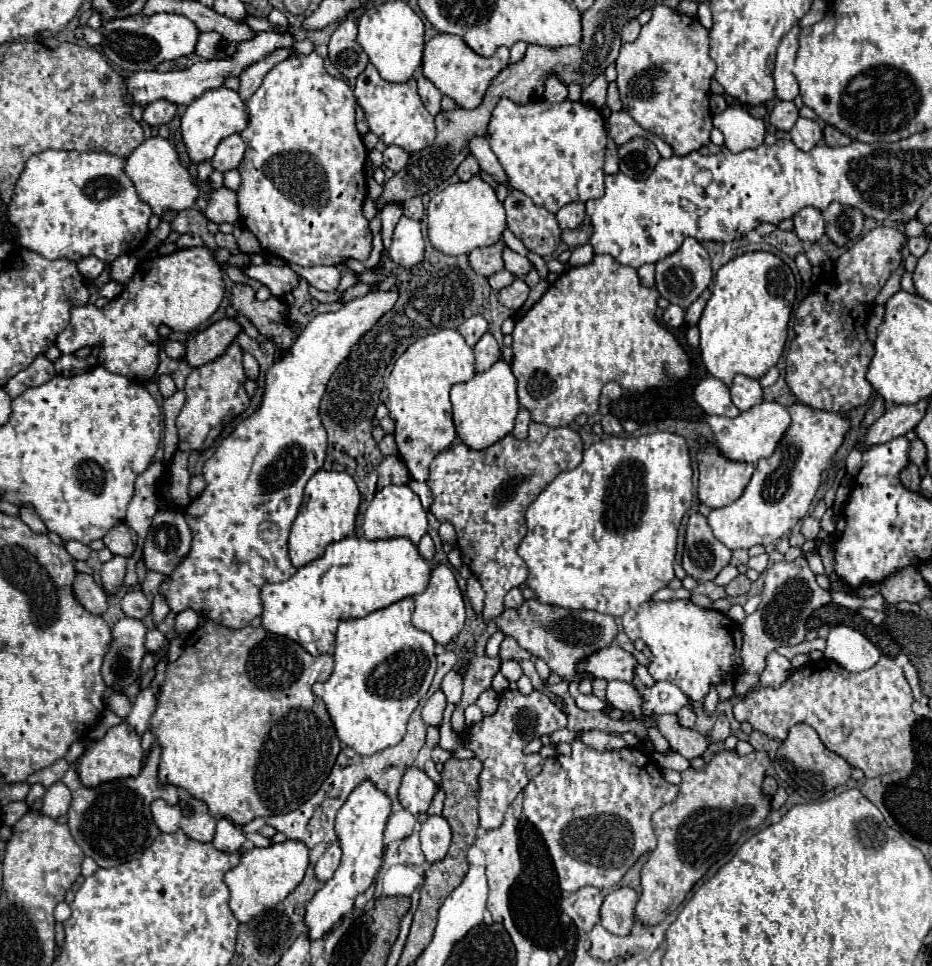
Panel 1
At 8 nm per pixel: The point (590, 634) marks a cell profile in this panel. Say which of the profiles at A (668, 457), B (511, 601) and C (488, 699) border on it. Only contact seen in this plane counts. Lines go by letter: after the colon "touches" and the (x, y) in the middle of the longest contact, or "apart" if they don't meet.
A: touches (576, 609)
B: touches (515, 607)
C: apart

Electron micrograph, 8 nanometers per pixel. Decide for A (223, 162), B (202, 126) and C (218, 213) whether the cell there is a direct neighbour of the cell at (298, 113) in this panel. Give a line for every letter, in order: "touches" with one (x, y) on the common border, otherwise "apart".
A: touches (244, 151)
B: touches (247, 117)
C: touches (237, 206)

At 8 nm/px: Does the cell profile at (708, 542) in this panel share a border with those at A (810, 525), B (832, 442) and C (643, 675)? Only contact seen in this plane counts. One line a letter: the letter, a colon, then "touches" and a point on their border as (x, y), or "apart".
A: apart
B: touches (715, 535)
C: apart

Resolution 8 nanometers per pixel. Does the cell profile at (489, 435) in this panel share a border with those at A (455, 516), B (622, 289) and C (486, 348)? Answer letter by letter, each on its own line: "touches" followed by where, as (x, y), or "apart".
A: touches (485, 447)
B: touches (516, 385)
C: touches (490, 367)

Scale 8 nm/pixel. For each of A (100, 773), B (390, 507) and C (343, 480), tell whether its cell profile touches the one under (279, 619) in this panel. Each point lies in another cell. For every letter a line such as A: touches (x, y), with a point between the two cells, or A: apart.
A: apart
B: touches (389, 538)
C: touches (325, 548)

